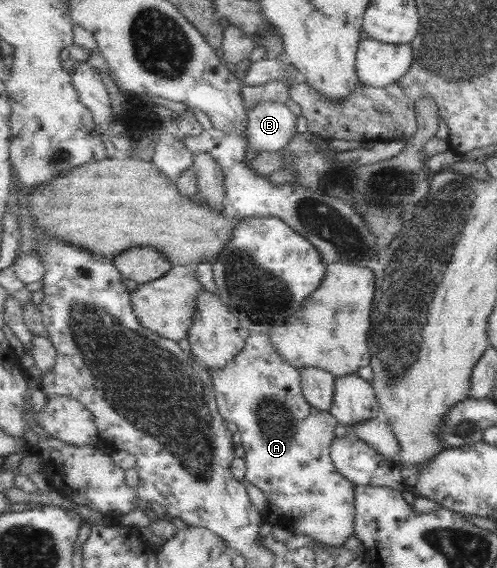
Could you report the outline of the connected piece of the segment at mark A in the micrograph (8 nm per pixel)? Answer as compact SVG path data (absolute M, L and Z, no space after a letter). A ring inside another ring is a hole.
M254 332L248 340L248 345L244 351L233 359L224 369L210 369L213 382L217 389L217 399L219 400L219 408L222 415L230 421L236 423L242 435L242 445L245 448L245 460L247 461L247 474L243 481L247 485L257 485L263 489L268 496L270 504L277 509L277 515L280 516L279 524L291 530L298 531L300 534L307 534L314 537L324 545L332 547L342 547L352 535L356 535L356 514L358 514L356 486L352 480L348 479L335 464L332 455L332 446L336 442L336 427L338 427L339 419L331 412L322 411L320 408L311 404L307 400L307 396L303 390L303 371L292 365L278 350L274 339L266 333Z

